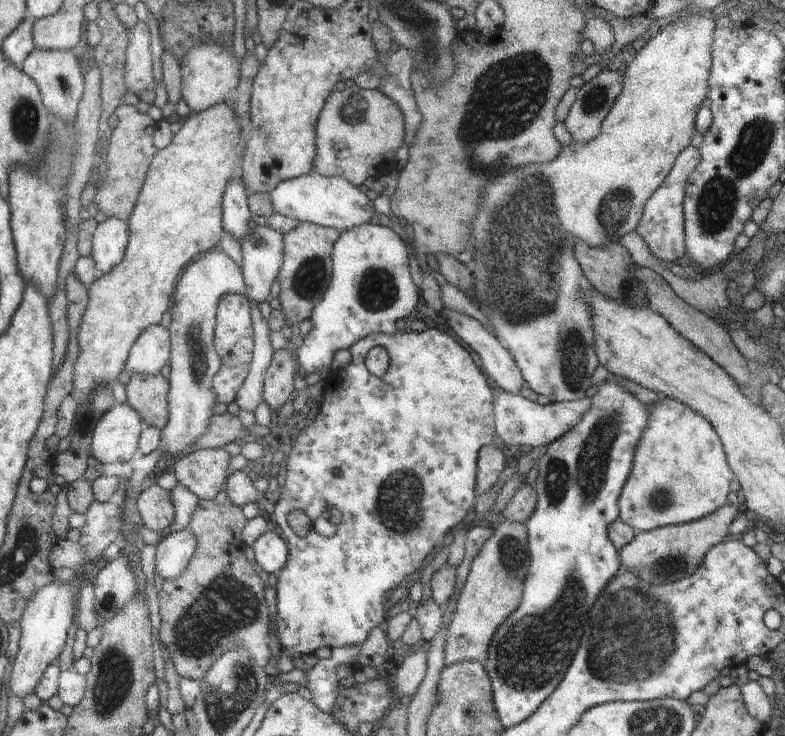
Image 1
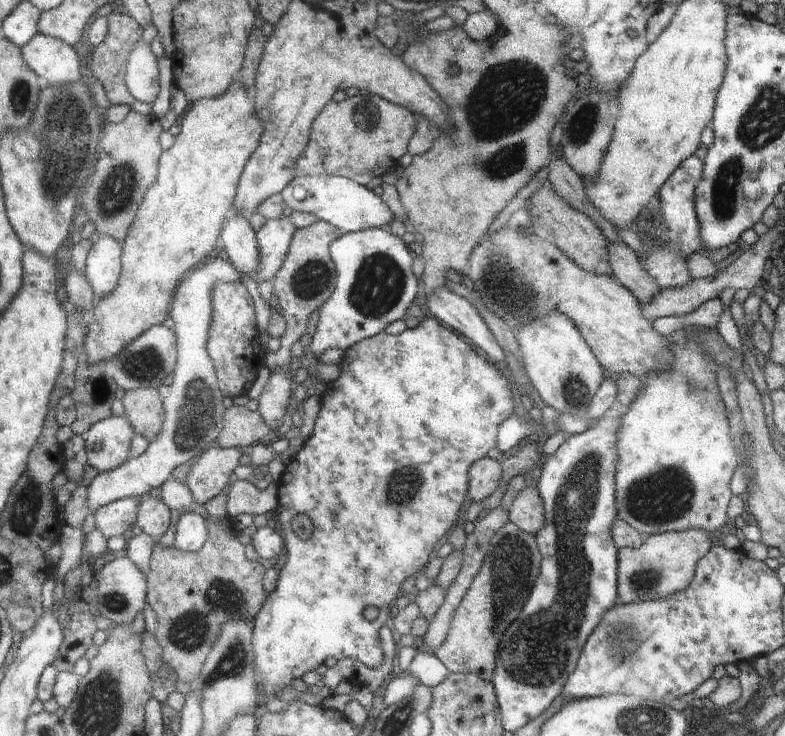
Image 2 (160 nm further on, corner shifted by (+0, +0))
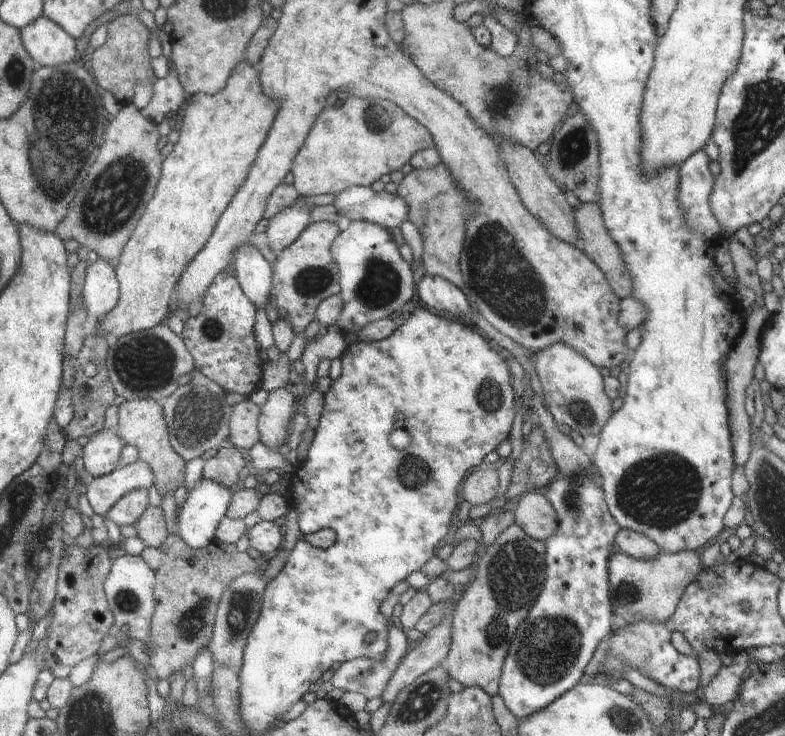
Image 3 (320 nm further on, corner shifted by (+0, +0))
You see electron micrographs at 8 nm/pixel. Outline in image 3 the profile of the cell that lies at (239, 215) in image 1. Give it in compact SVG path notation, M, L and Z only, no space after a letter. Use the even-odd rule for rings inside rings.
M251 243L239 249L232 264L233 274L239 279L244 294L251 299L257 310L265 309L270 302L273 285L270 265Z

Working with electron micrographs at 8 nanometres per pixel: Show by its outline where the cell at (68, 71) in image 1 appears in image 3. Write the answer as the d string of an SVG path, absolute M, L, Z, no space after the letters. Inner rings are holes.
M45 14L22 31L28 52L42 67L60 66L76 58L76 37Z

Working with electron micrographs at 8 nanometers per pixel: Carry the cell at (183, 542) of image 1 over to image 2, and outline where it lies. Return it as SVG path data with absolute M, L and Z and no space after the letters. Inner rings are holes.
M185 512L175 516L176 535L174 546L180 550L196 550L203 547L209 536L206 518L195 512Z

